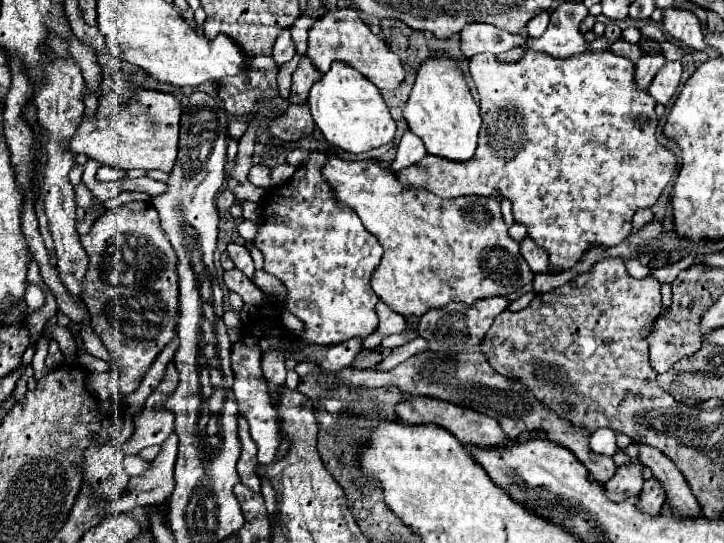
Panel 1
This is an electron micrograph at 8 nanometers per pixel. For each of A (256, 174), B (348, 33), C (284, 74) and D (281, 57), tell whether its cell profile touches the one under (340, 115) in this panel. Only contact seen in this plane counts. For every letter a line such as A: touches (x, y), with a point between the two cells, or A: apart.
A: apart
B: touches (357, 71)
C: apart
D: apart

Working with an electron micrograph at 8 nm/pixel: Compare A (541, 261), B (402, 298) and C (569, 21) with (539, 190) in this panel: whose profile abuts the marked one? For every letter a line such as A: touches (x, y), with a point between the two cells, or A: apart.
A: touches (540, 247)
B: touches (438, 195)
C: touches (545, 53)

